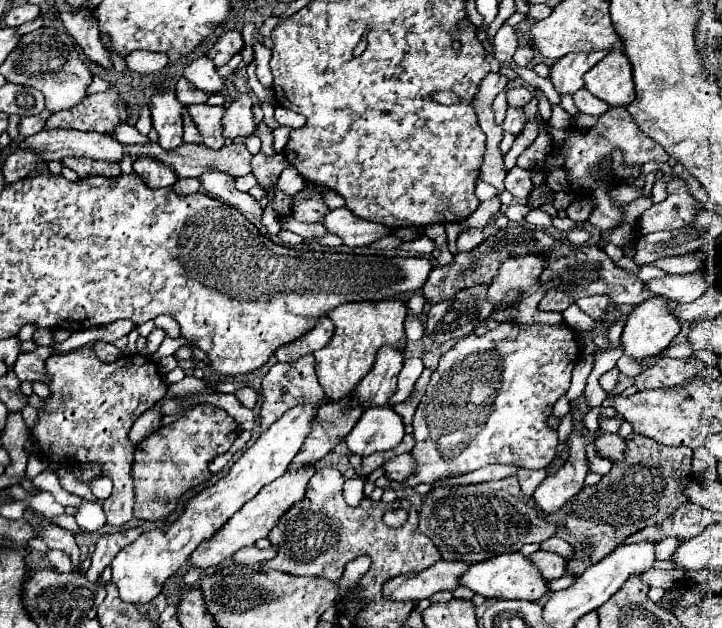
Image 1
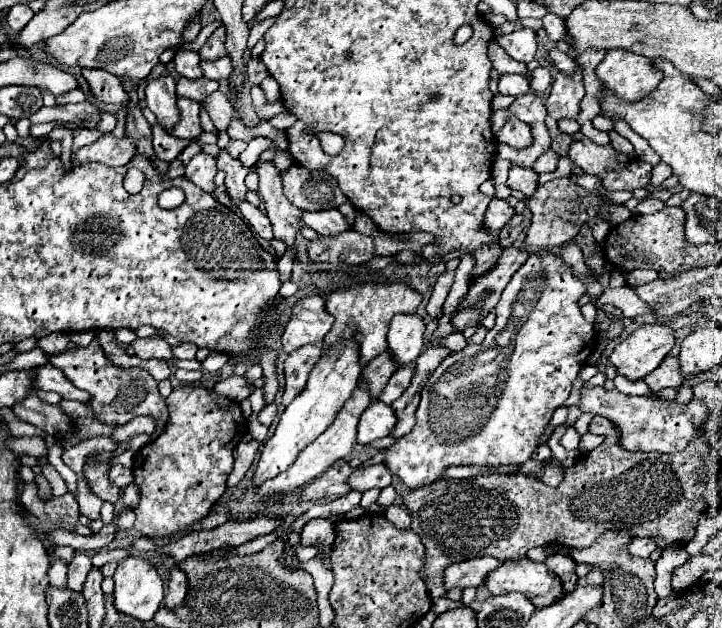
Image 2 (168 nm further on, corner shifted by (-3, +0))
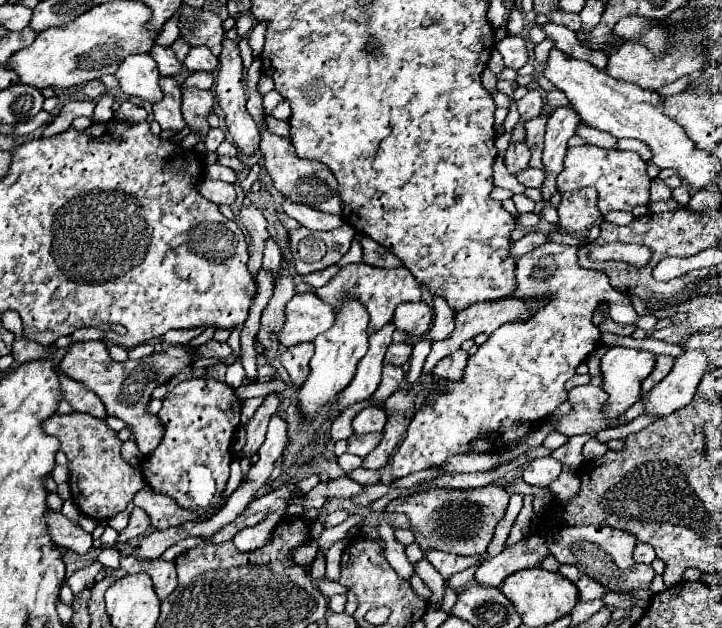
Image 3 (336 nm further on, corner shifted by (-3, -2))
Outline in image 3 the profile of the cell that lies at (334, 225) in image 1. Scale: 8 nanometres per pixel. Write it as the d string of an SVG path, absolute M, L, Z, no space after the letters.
M289 200L283 202L283 210L289 218L295 218L301 226L309 230L335 230L343 226L343 218L337 214L325 214L303 204L293 204Z

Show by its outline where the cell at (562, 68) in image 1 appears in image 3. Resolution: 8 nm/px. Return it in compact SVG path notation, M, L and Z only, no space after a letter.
M561 106L555 112L551 112L547 122L547 134L545 134L545 148L543 148L543 164L547 168L545 176L545 188L543 198L551 198L555 192L555 178L563 170L563 158L567 152L567 140L575 134L577 124L581 122L579 114L571 106Z

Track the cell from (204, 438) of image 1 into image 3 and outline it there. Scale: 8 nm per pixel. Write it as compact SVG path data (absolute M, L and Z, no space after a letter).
M191 378L179 382L163 398L159 418L165 426L165 436L161 444L141 460L139 468L145 484L197 514L217 508L229 480L231 442L241 424L241 400L225 382Z

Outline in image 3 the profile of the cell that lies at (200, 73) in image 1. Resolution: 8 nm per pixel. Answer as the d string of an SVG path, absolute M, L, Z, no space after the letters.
M153 46L151 56L157 62L161 76L179 76L183 72L183 64L177 60L177 56L175 56L175 52L171 48Z

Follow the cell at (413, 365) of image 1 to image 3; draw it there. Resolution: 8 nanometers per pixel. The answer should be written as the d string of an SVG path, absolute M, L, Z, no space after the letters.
M383 366L383 380L379 384L379 388L373 392L371 400L373 402L385 402L395 390L399 390L399 386L405 380L405 372L399 366Z

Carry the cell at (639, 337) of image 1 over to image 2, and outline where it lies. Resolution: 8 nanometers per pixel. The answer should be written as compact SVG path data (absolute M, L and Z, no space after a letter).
M645 324L627 336L625 342L619 342L607 358L617 368L617 374L637 382L661 364L673 344L675 338L671 328L661 324Z

